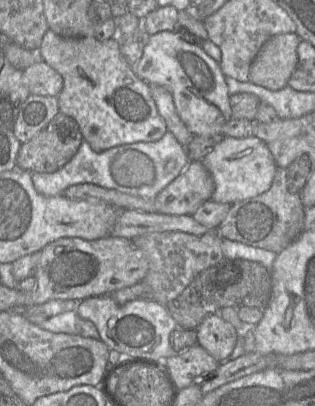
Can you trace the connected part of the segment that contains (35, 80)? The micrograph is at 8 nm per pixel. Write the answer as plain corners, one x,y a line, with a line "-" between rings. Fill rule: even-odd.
44,61
23,70
24,83
31,95
57,97
63,88
63,78

